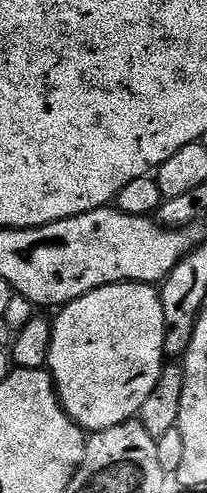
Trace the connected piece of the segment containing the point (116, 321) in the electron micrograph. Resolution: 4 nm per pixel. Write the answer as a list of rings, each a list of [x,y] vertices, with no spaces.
[[[121,282],[96,288],[96,292],[88,292],[88,296],[67,302],[55,314],[58,315],[52,318],[52,344],[46,366],[66,415],[86,432],[107,430],[131,421],[140,412],[144,400],[152,396],[167,361],[161,293],[145,282]]]

